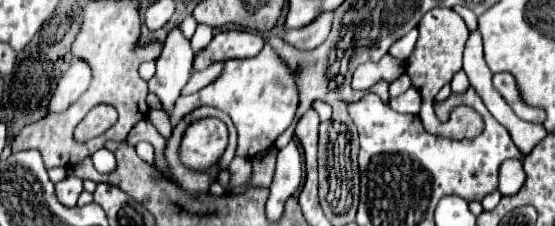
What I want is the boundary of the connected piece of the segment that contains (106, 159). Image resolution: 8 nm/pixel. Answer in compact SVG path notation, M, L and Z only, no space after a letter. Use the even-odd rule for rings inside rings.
M102 148L91 156L94 168L102 174L109 174L116 170L116 158L112 156L110 150Z

